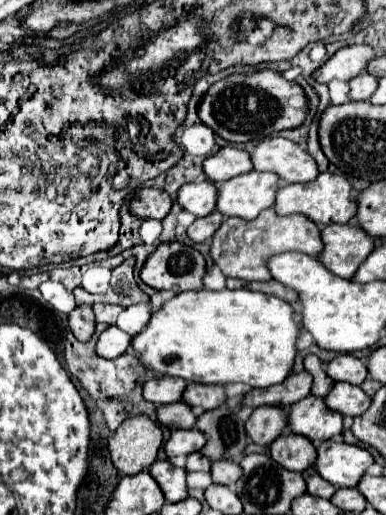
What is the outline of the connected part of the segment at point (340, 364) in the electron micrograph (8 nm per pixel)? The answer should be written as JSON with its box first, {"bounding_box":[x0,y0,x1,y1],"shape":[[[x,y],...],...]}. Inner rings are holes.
{"bounding_box":[326,355,368,385],"shape":[[[336,355],[336,357],[330,361],[326,373],[328,373],[334,381],[348,381],[348,383],[352,383],[352,385],[362,385],[364,379],[368,377],[366,365],[364,365],[360,359],[352,357],[352,355]]]}

